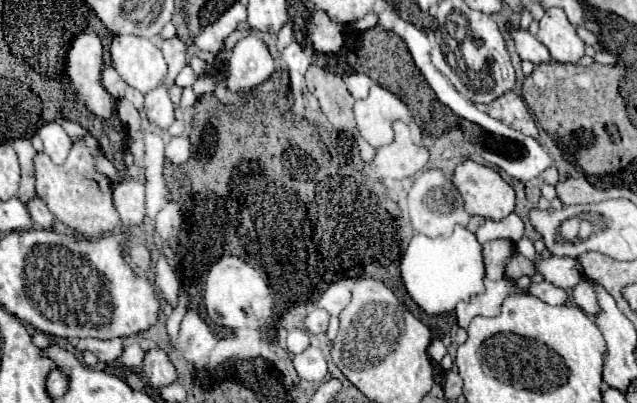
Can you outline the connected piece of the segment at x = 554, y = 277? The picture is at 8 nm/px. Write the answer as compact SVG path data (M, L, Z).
M524 240L524 254L534 264L534 272L542 274L546 282L550 282L550 284L554 284L558 288L570 290L570 288L574 288L582 280L580 264L576 262L576 258L556 258L556 256L550 256L546 260L536 260L534 244L530 240Z

